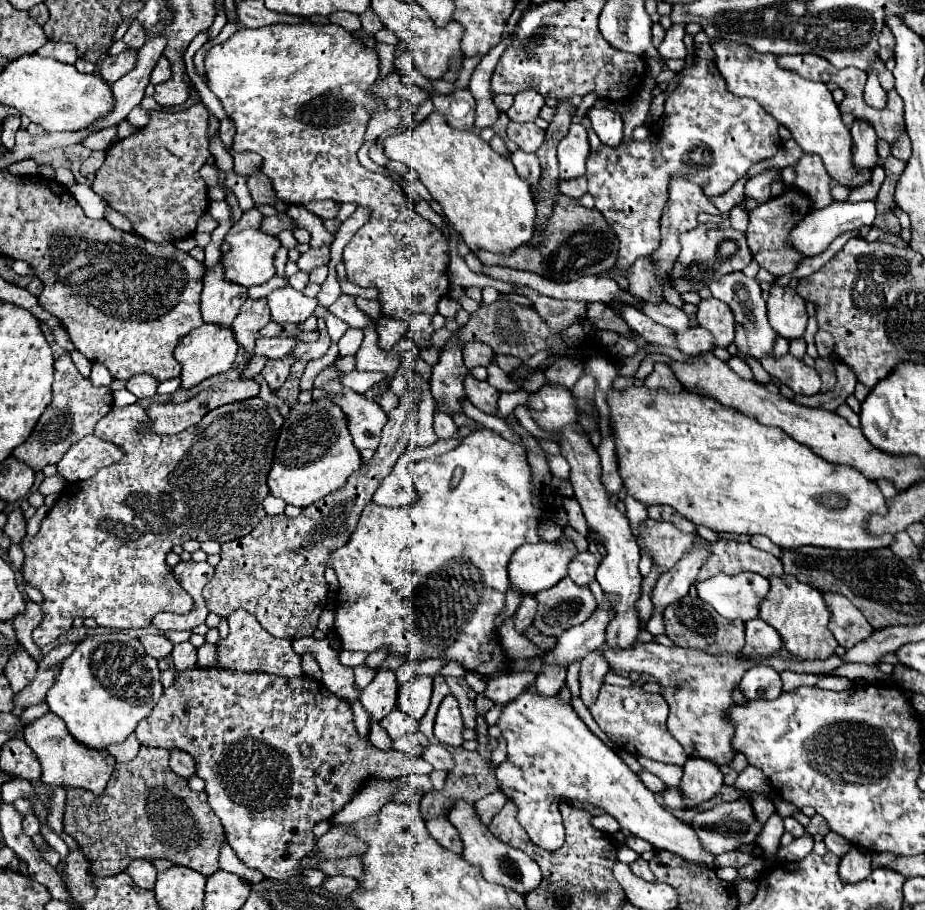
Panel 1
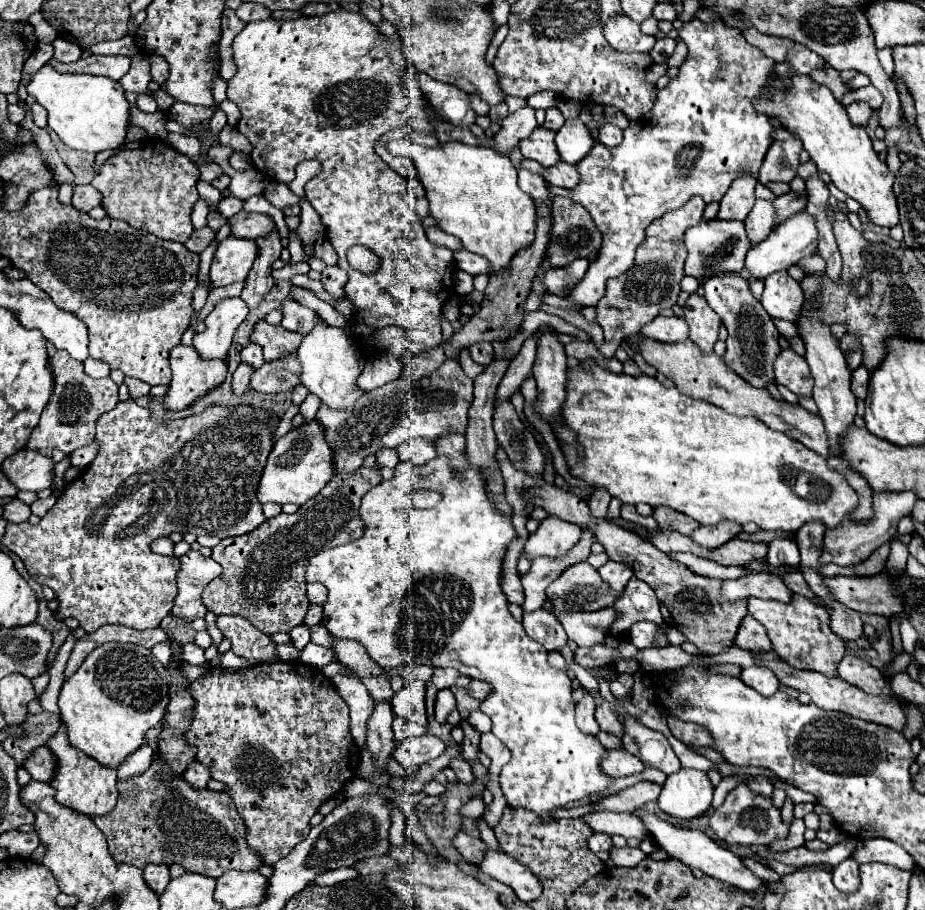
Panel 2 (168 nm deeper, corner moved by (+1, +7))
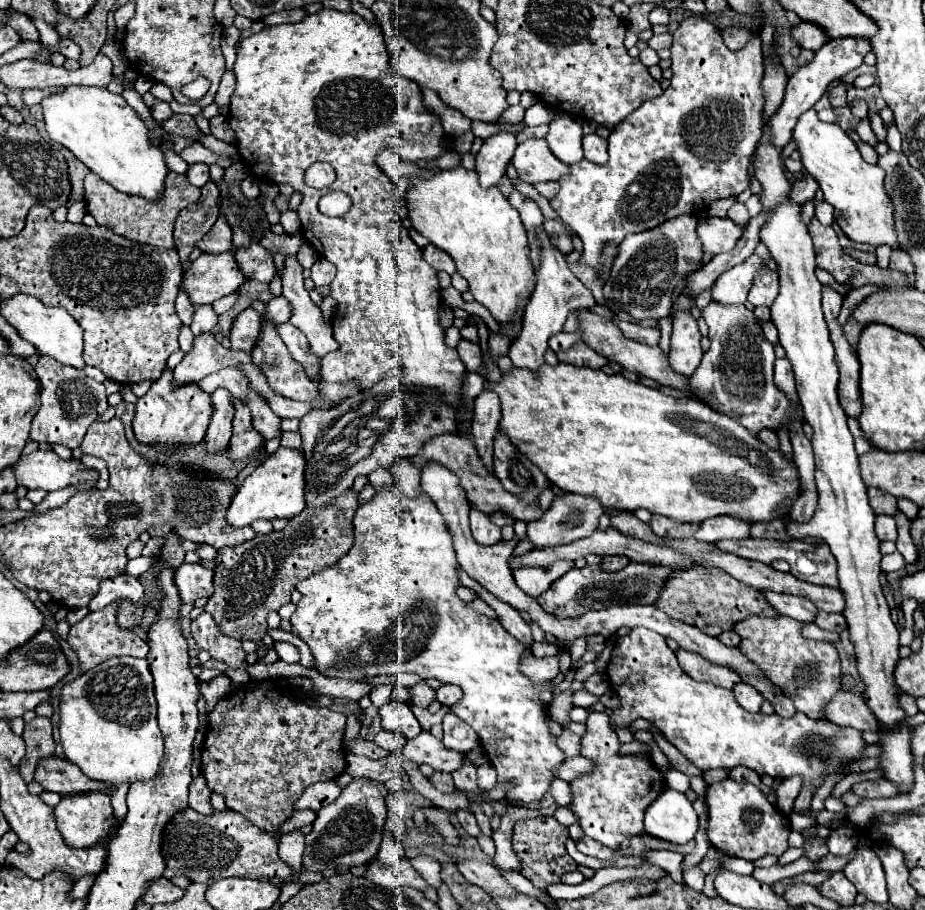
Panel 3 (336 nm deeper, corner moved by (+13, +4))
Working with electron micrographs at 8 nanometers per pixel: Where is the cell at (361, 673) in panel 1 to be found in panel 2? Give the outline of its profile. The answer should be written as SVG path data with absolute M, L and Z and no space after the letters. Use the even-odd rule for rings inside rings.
M336 674L332 678L332 682L334 682L336 690L340 692L340 696L344 698L344 702L350 704L352 738L360 748L364 748L366 746L366 724L368 724L368 716L372 714L374 700L370 698L370 694L360 678L348 678L348 676Z

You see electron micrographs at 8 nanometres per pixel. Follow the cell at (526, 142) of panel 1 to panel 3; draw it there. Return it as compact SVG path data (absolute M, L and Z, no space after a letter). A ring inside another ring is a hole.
M526 139L518 145L512 165L518 171L518 177L526 183L540 181L558 181L568 173L568 165L560 163L552 151L548 151L546 139Z

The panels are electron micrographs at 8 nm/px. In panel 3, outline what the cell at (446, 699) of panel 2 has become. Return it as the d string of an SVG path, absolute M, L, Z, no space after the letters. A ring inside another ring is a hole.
M416 685L412 687L412 703L420 705L420 707L428 707L434 699L436 699L436 691L428 685Z

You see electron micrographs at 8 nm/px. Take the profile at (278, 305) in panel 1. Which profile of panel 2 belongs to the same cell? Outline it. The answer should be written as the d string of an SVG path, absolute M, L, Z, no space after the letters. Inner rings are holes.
M286 298L280 308L284 310L282 326L284 326L286 330L290 330L290 332L300 332L302 336L306 336L306 334L314 328L314 324L316 324L316 314L314 314L314 310L304 308L304 306L300 306L298 302L294 302L294 300L290 300L290 298Z

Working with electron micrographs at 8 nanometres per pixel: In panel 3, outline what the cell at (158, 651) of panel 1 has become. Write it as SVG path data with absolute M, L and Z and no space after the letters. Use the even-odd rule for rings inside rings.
M100 609L100 611L92 611L88 613L80 623L76 623L70 633L68 633L68 643L72 647L72 651L78 655L80 659L80 669L88 671L92 669L96 663L112 657L112 655L132 655L132 657L146 657L148 653L148 645L132 631L124 631L118 627L114 613L108 609Z

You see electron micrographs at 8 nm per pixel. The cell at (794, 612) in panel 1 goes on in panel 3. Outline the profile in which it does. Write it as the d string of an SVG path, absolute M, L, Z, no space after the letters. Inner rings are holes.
M752 615L734 625L734 631L742 637L740 649L748 659L756 661L764 673L768 673L770 681L778 685L784 695L792 697L794 707L812 719L824 719L822 705L840 689L840 659L838 651L828 641L814 641L802 635L802 627L806 623L788 619L786 615L762 617Z

